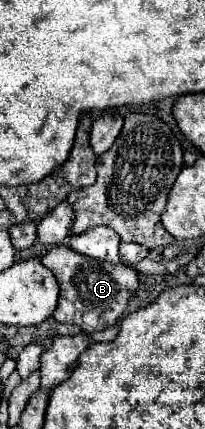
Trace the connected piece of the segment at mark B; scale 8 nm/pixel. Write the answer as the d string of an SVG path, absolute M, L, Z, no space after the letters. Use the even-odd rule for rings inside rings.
M67 245L53 247L49 253L39 257L47 269L53 271L53 275L59 281L59 305L53 313L55 321L59 323L75 323L79 325L85 333L97 333L103 331L121 319L121 315L127 309L129 297L135 293L139 281L137 281L137 271L131 269L129 265L113 265L107 261L97 261L91 257L85 257L77 251L73 251ZM91 313L95 315L95 321L91 321Z

